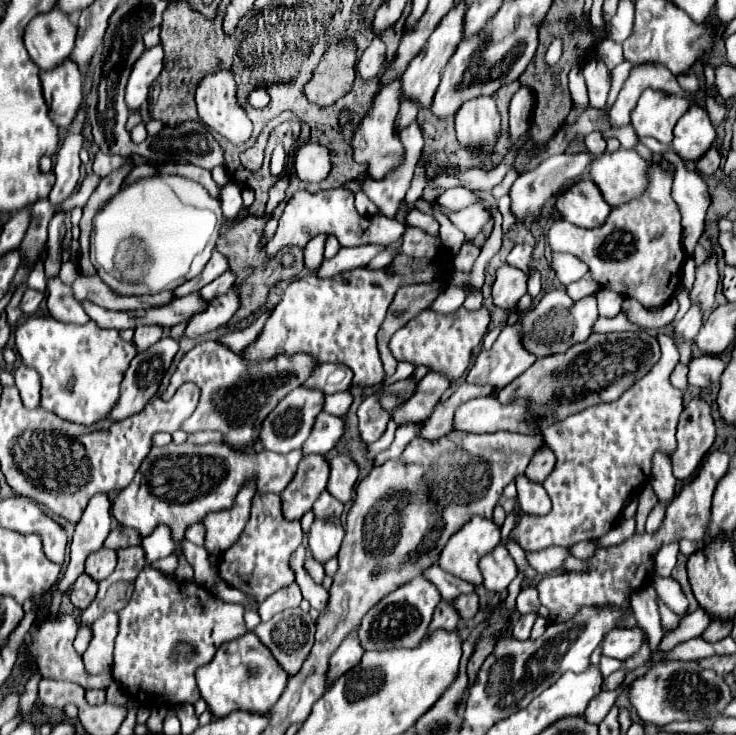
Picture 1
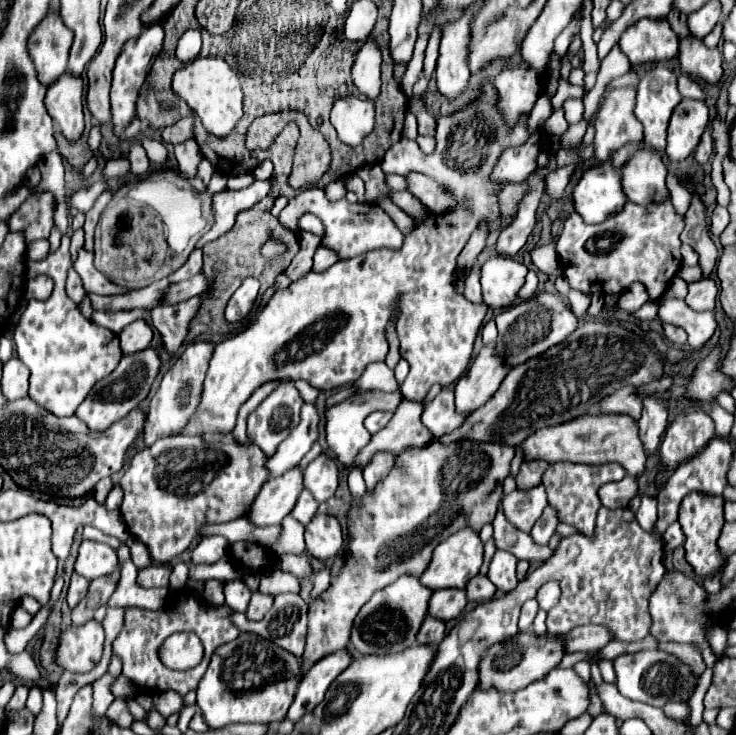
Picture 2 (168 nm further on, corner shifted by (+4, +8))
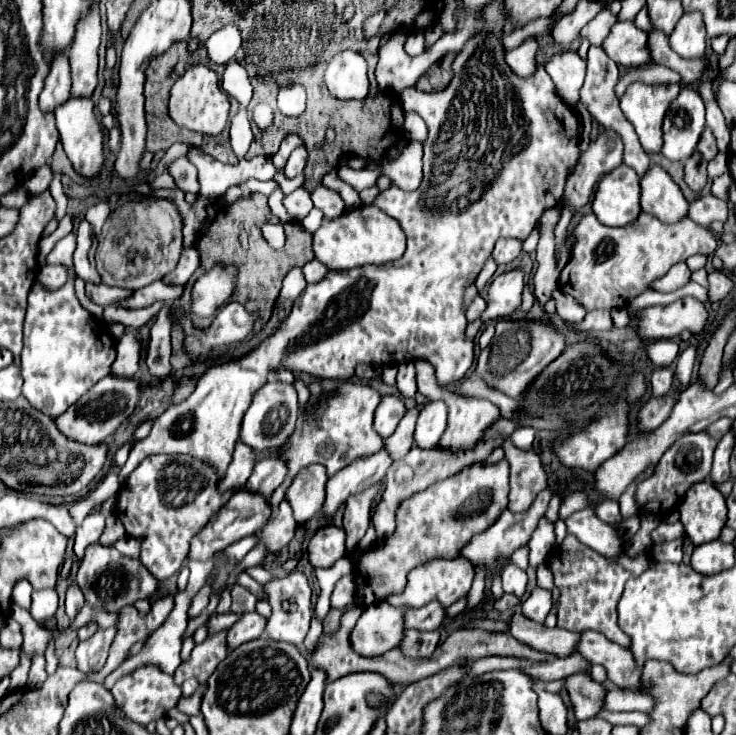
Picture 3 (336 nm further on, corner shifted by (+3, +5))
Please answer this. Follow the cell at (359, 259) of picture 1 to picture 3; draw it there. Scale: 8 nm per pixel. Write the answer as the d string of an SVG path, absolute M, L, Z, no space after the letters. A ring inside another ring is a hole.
M313 259L313 261L309 261L305 267L303 267L303 275L305 275L305 281L307 283L319 283L319 279L323 279L325 275L327 275L327 267L321 263L321 261L317 261L317 259Z

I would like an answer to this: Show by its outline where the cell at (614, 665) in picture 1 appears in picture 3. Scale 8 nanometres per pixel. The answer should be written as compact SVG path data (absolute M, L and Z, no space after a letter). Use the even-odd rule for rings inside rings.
M573 673L565 677L563 687L571 699L571 705L575 709L575 717L581 719L591 719L603 705L603 695L607 687L603 683L593 681L589 675Z

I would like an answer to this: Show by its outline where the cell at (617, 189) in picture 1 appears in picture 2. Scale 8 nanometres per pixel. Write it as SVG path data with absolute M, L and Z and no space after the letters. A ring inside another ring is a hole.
M640 148L618 172L630 202L650 204L666 198L666 166L656 150Z

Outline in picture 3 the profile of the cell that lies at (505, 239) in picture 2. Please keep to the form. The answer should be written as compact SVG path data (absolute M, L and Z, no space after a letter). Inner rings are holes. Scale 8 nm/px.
M499 239L495 243L495 249L493 249L493 259L497 265L505 265L505 263L511 263L519 257L521 253L521 241L517 239Z

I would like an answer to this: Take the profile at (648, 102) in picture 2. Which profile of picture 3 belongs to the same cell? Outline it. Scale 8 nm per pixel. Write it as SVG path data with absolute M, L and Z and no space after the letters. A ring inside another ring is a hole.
M635 81L627 87L625 95L619 99L619 107L625 119L635 127L639 141L647 153L659 153L663 147L661 123L665 111L673 99L679 95L681 83L675 85L647 85Z

